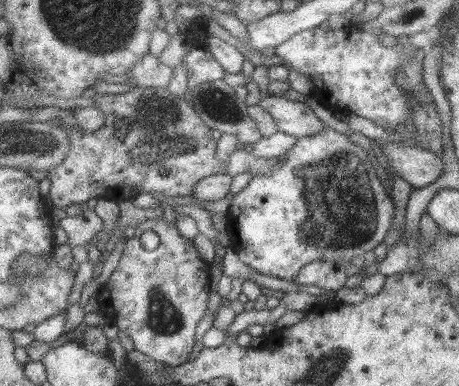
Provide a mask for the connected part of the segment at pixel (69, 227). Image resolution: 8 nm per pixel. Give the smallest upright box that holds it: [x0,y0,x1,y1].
[60,209,103,249]

